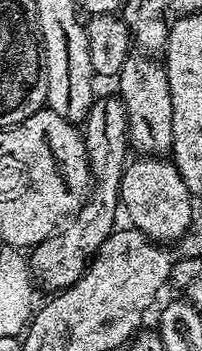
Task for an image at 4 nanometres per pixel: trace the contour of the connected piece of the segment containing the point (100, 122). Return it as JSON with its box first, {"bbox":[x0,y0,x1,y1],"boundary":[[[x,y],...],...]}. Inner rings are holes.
{"bbox":[28,94,127,290],"boundary":[[[112,94],[106,100],[94,99],[93,107],[83,121],[85,149],[89,155],[93,185],[85,203],[77,209],[72,219],[28,253],[29,270],[40,287],[42,284],[45,288],[53,288],[52,290],[69,288],[89,267],[99,246],[103,246],[105,239],[115,231],[117,212],[119,216],[121,174],[127,163],[127,130],[127,110],[117,94]]]}

